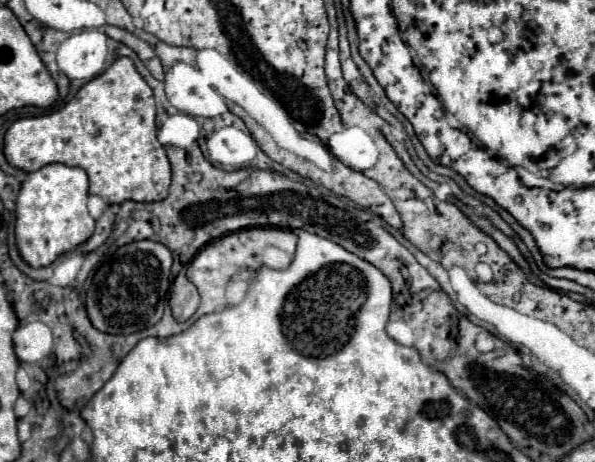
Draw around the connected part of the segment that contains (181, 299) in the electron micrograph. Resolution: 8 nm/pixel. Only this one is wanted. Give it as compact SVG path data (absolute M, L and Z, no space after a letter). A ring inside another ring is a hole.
M181 271L173 283L169 305L177 321L187 321L199 307L199 293L195 285L185 277L185 271Z

